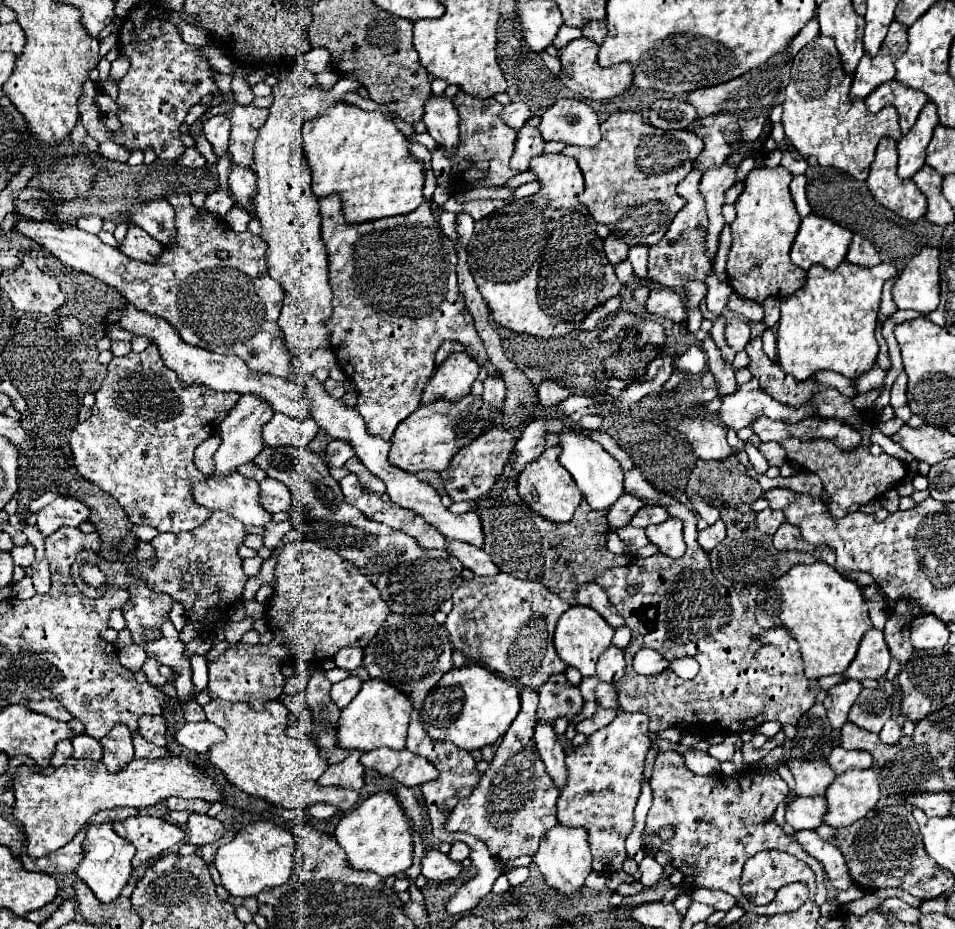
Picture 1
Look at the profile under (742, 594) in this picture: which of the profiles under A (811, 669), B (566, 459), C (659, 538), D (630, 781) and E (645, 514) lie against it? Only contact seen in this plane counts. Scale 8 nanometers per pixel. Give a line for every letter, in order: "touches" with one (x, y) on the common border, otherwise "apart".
A: touches (787, 631)
B: touches (611, 456)
C: touches (682, 534)
D: touches (642, 712)
E: touches (660, 506)

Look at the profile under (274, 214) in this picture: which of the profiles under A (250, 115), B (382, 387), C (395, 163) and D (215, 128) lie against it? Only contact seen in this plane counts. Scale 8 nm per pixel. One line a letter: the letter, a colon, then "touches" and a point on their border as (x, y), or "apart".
A: touches (257, 136)
B: touches (328, 273)
C: touches (304, 147)
D: apart

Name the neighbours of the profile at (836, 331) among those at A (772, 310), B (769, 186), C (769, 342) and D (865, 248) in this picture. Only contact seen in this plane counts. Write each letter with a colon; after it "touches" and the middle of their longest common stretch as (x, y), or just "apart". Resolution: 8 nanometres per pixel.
A: touches (779, 314)
B: touches (798, 289)
C: touches (775, 344)
D: touches (860, 265)

